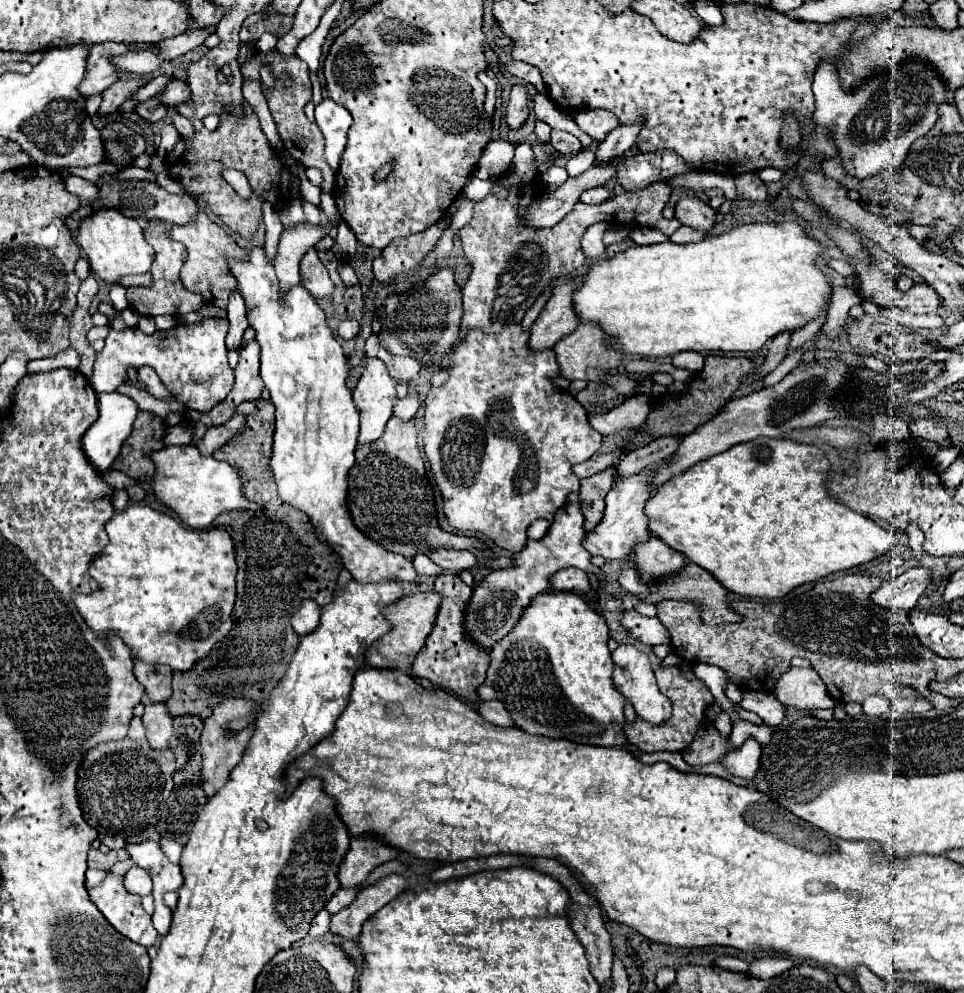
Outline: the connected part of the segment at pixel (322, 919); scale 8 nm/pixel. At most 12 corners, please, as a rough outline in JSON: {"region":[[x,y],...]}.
{"region":[[321,910],[309,928],[311,936],[327,932],[327,912]]}

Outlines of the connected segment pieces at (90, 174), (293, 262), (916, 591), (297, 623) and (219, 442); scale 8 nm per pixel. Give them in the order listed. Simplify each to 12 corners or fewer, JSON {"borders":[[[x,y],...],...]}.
{"borders":[[[109,162],[86,168],[70,167],[72,175],[96,184],[103,175],[122,168]],[[299,224],[281,234],[275,272],[281,288],[301,282],[299,260],[327,226]],[[909,568],[871,600],[889,610],[915,608],[931,570]],[[303,600],[291,616],[299,636],[313,632],[319,624],[319,606]],[[233,416],[227,424],[213,426],[199,440],[203,454],[227,446],[241,428],[245,416]]]}

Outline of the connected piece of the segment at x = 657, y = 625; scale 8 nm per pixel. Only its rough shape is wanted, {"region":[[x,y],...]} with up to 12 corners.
{"region":[[635,610],[621,624],[651,646],[669,644],[669,630],[657,618]]}

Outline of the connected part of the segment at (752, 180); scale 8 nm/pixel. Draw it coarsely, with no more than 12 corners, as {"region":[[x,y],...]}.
{"region":[[755,172],[737,176],[735,186],[743,200],[769,198]]}

